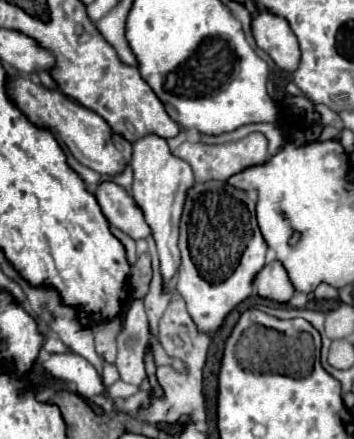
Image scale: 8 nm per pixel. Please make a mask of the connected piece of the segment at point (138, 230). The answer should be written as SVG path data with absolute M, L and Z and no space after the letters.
M103 182L95 190L95 198L105 214L105 218L123 230L133 240L147 238L151 234L151 228L145 222L145 216L141 208L135 204L135 200L115 182Z

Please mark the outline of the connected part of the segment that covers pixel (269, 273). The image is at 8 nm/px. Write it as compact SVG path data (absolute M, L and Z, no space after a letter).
M271 262L267 264L255 280L257 294L263 298L271 298L277 302L289 302L293 296L293 284L289 282L289 276L283 268L281 262Z

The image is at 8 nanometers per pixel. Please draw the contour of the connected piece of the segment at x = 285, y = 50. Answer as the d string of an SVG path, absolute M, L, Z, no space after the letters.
M257 10L251 20L251 32L261 50L265 50L279 68L293 72L301 58L297 38L289 22L269 10Z

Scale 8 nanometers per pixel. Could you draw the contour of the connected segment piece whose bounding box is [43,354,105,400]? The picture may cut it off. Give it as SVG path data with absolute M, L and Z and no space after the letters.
M51 354L43 366L47 372L51 372L51 376L65 380L70 391L76 391L87 400L105 392L105 384L99 372L77 354Z

